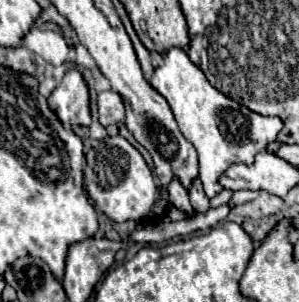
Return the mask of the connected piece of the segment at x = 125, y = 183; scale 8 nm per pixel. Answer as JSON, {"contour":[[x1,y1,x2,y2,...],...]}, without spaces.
{"contour":[[122,135,104,137,98,147,92,147,86,153,86,169,84,169,86,193,94,201,94,205,116,223,124,223,128,219,140,221,148,215,150,207,158,197,156,179,146,165,144,157,134,149]]}

